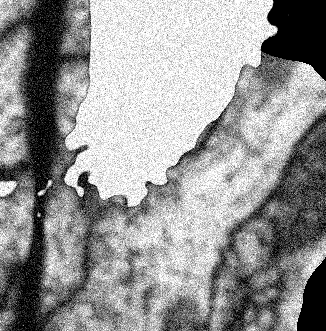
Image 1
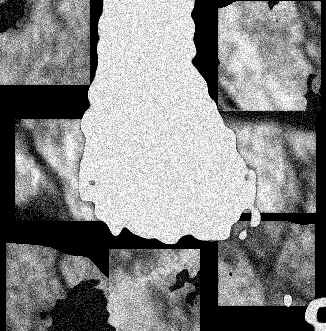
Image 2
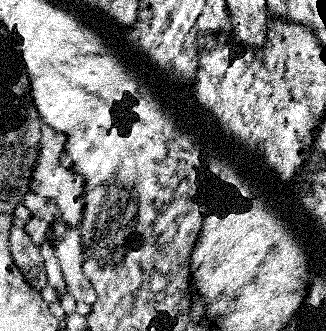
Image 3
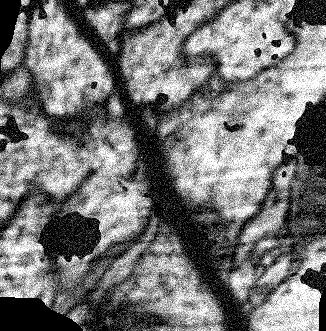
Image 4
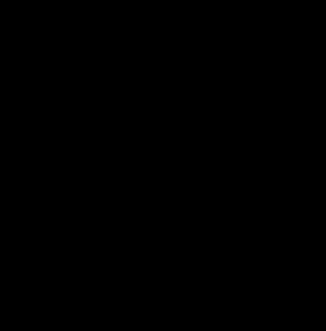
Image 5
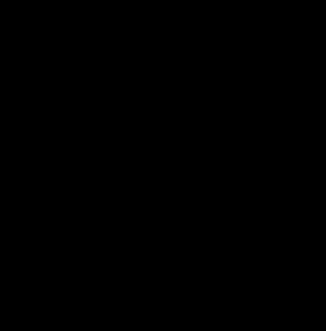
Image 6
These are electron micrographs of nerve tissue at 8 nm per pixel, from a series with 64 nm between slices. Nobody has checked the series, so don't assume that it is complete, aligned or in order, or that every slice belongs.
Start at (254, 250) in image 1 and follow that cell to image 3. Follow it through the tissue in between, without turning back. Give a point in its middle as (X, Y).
(50, 182)

